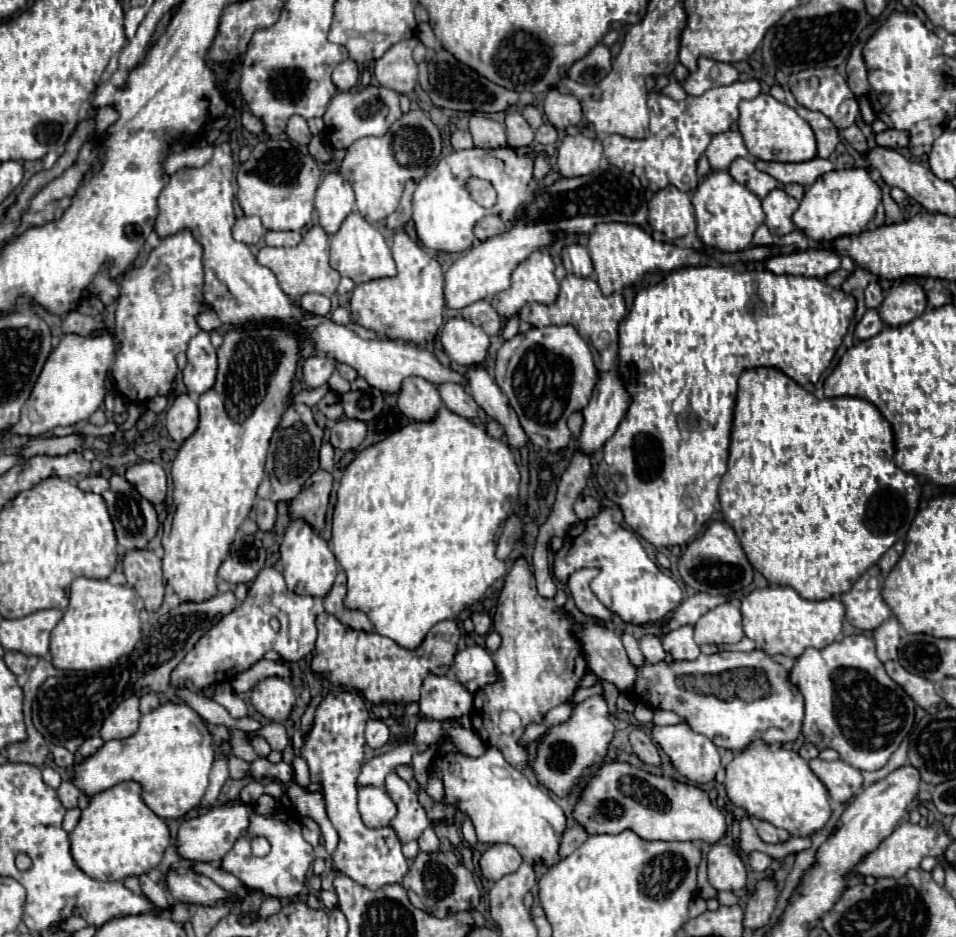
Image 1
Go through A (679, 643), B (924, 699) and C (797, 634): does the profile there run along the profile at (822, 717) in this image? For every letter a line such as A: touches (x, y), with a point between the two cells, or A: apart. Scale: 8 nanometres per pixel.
A: apart
B: touches (898, 684)
C: touches (817, 648)

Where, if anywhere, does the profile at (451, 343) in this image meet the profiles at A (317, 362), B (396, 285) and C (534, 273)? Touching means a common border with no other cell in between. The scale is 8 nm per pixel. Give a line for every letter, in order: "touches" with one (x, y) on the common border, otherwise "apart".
A: apart
B: touches (439, 331)
C: apart

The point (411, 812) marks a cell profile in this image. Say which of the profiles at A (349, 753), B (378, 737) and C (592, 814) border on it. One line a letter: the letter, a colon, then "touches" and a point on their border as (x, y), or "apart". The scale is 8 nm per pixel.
A: touches (395, 833)
B: apart
C: apart

